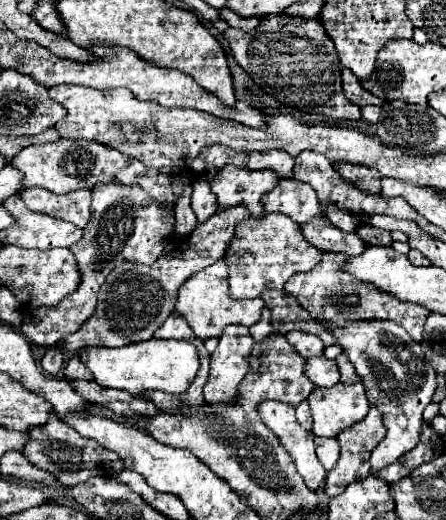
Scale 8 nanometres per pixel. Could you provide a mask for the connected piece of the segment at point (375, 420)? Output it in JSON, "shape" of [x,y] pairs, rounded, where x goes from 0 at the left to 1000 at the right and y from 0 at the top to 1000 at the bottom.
{"shape":[[[827,781],[827,796],[809,808],[809,812],[796,812],[791,819],[765,827],[756,835],[756,846],[765,854],[765,877],[760,877],[760,888],[751,892],[747,904],[733,908],[733,919],[729,919],[729,946],[738,954],[756,954],[765,950],[783,931],[791,927],[809,927],[827,915],[832,908],[832,896],[827,896],[827,877],[836,869],[836,862],[863,842],[863,815],[859,815],[859,804],[854,796],[845,796],[845,785],[841,781]]]}

